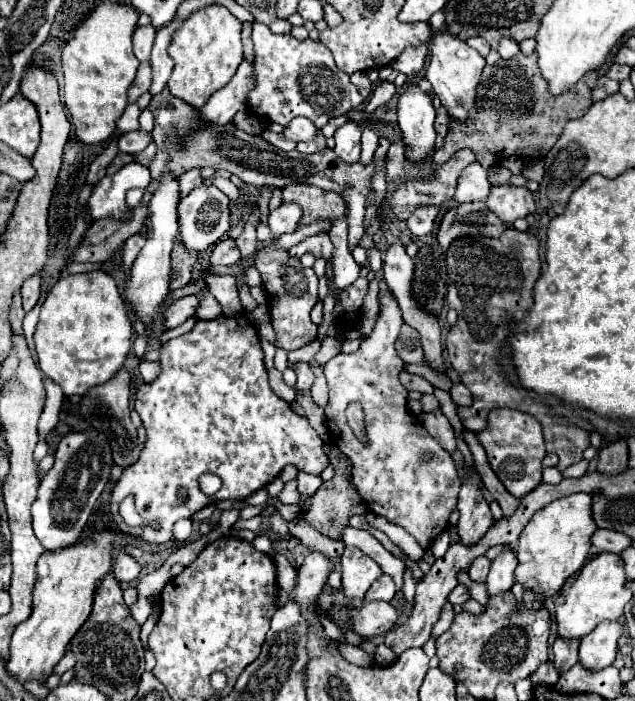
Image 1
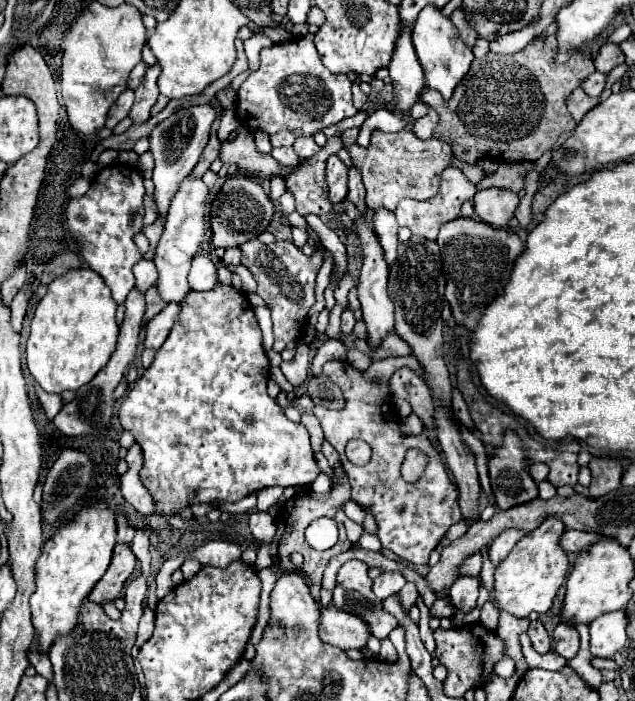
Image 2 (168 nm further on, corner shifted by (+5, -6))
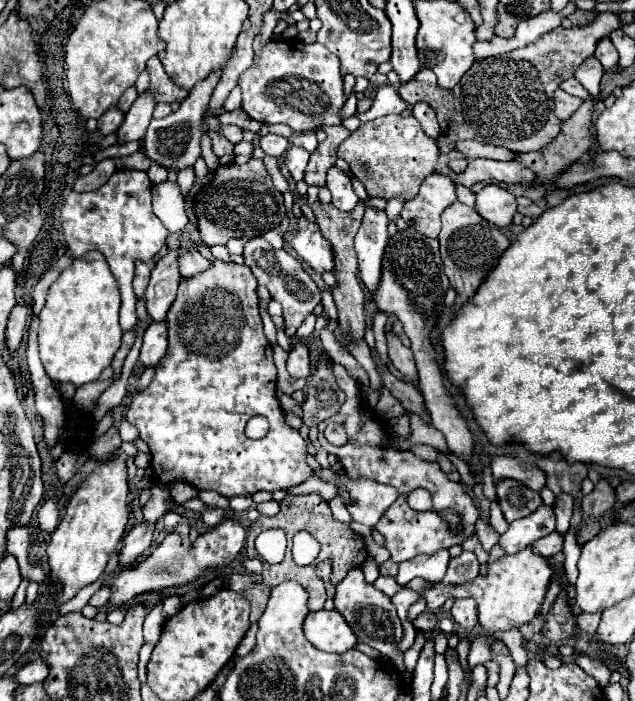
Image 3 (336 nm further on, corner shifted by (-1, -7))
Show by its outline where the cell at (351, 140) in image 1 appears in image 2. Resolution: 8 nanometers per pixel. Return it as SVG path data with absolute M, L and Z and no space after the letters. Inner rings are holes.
M330 155L326 165L326 181L330 189L330 201L336 205L348 193L348 167L338 155Z

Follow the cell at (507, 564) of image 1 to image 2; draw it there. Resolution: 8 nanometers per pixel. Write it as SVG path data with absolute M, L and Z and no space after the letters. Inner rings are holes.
M512 529L512 531L504 531L502 535L498 535L498 537L494 539L494 543L488 547L488 559L494 563L494 567L498 567L498 563L502 563L502 561L510 555L512 547L514 547L514 545L518 543L518 539L522 539L524 535L526 535L526 533Z

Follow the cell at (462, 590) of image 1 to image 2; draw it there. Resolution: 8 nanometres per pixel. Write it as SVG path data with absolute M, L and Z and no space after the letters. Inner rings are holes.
M442 597L442 599L436 599L436 603L432 605L432 609L430 609L430 615L434 615L434 617L452 617L454 615L454 605L450 603L450 599L448 597Z

